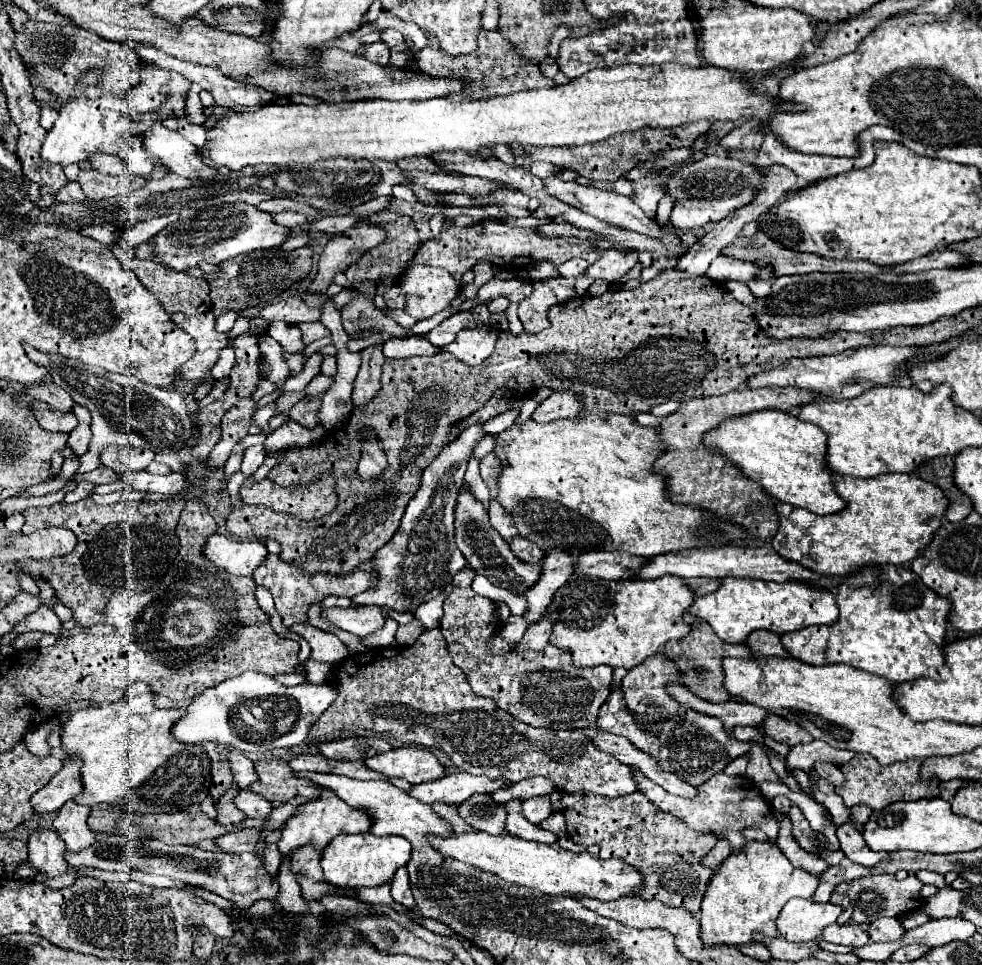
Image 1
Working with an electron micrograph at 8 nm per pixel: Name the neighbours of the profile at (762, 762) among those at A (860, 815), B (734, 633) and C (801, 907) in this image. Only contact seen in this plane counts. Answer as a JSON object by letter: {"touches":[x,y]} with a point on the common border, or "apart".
{"A":"apart","B":"apart","C":"apart"}

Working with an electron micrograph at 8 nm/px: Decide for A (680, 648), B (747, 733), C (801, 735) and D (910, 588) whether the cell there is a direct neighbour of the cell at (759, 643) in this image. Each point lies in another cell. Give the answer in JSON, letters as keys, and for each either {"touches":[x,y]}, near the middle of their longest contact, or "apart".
{"A":{"touches":[749,649]},"B":"apart","C":"apart","D":{"touches":[784,646]}}

